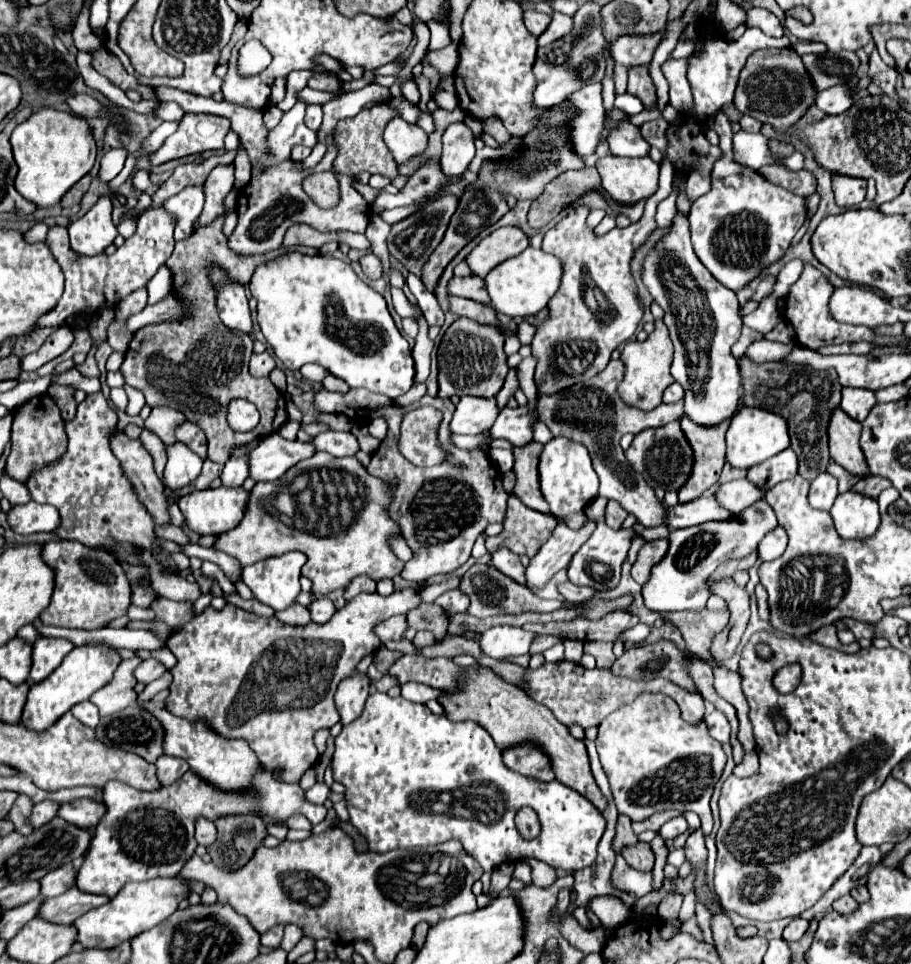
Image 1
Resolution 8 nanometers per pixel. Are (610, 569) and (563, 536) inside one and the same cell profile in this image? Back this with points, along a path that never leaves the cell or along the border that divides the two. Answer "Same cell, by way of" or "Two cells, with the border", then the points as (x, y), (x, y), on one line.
Two cells, with the border (568, 566), (571, 557), (578, 552), (582, 544), (585, 544), (590, 539), (590, 536), (592, 536), (596, 529), (597, 523), (594, 520), (587, 519)

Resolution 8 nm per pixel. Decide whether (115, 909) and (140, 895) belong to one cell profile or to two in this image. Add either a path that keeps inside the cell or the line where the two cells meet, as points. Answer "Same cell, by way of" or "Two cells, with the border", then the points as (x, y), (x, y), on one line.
Same cell, by way of (129, 901)

